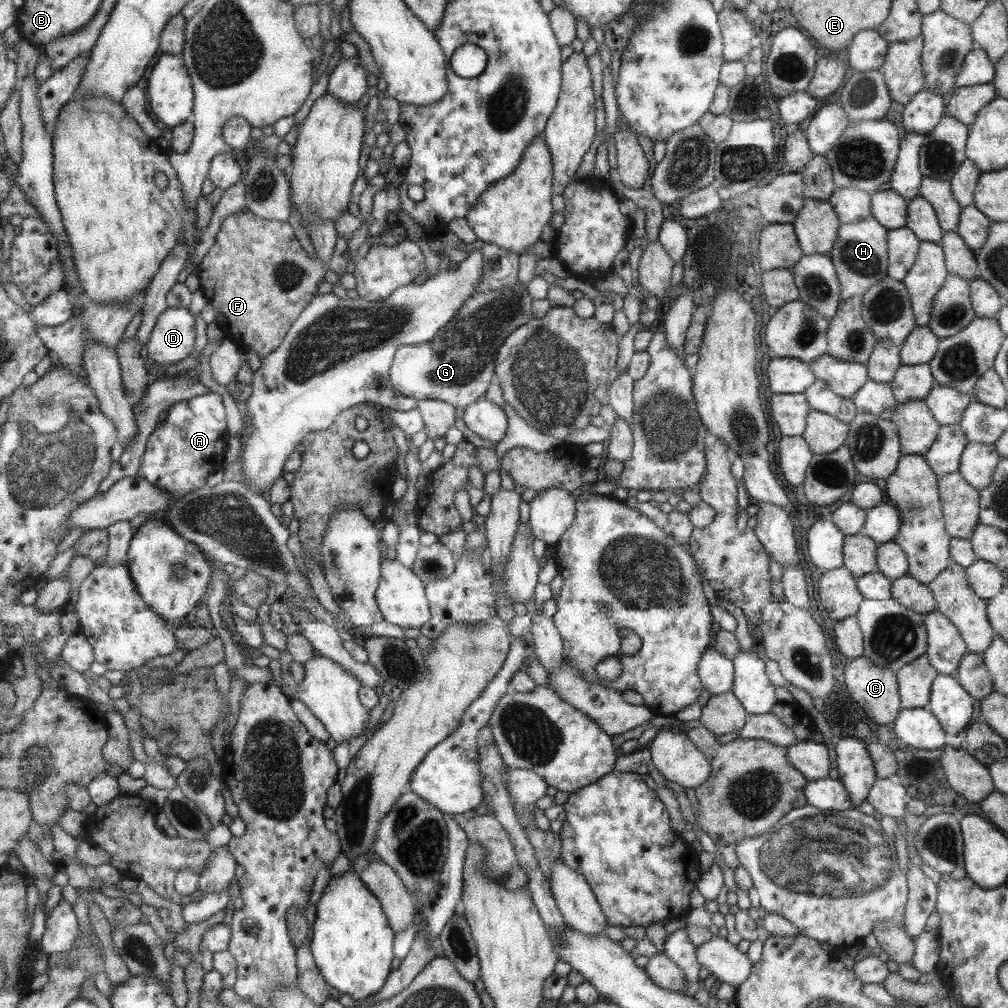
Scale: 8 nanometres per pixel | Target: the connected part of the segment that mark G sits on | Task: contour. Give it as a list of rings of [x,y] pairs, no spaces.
[[[519,280],[512,286],[470,297],[432,341],[399,345],[390,369],[394,390],[417,401],[439,400],[462,409],[478,402],[496,379],[499,349],[510,334],[534,317],[533,301]]]

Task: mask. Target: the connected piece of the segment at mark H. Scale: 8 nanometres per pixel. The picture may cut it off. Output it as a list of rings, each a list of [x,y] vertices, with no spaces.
[[[872,215],[866,220],[841,225],[839,237],[830,257],[842,286],[842,300],[861,296],[889,276],[889,230]]]

